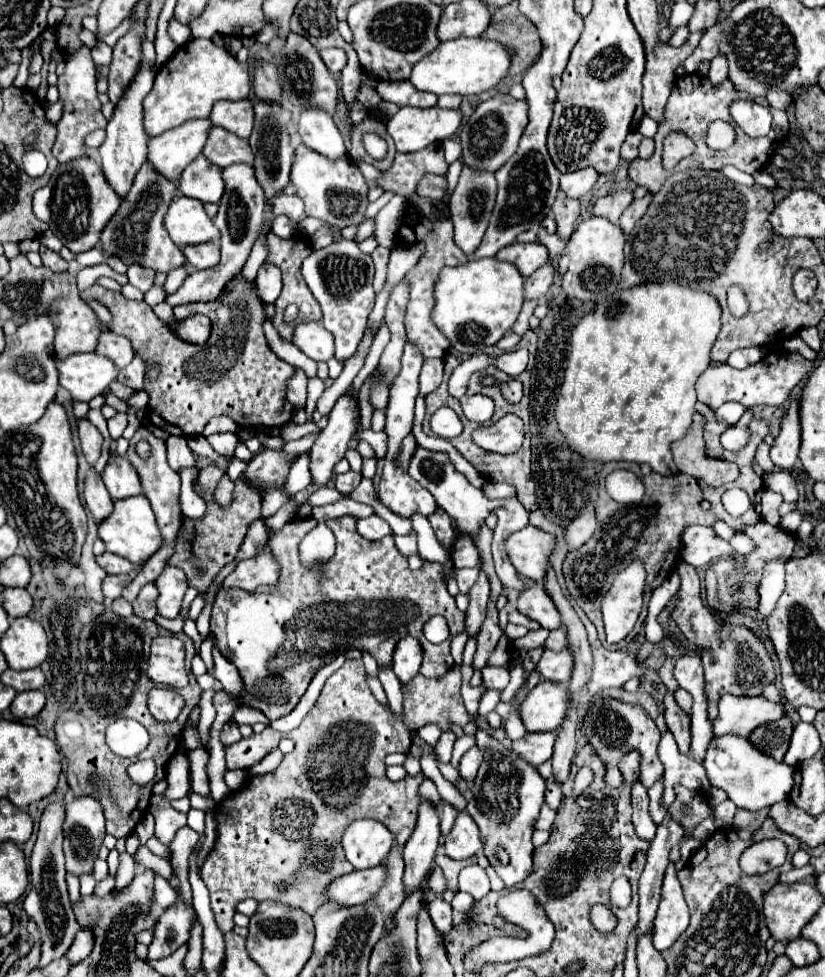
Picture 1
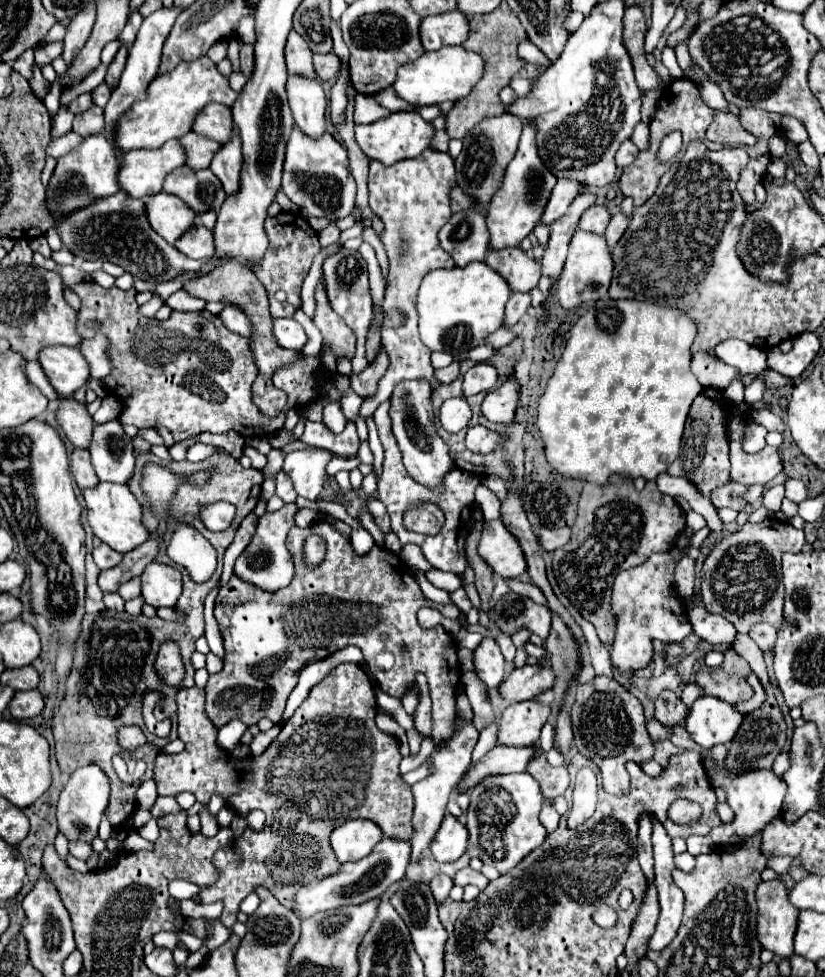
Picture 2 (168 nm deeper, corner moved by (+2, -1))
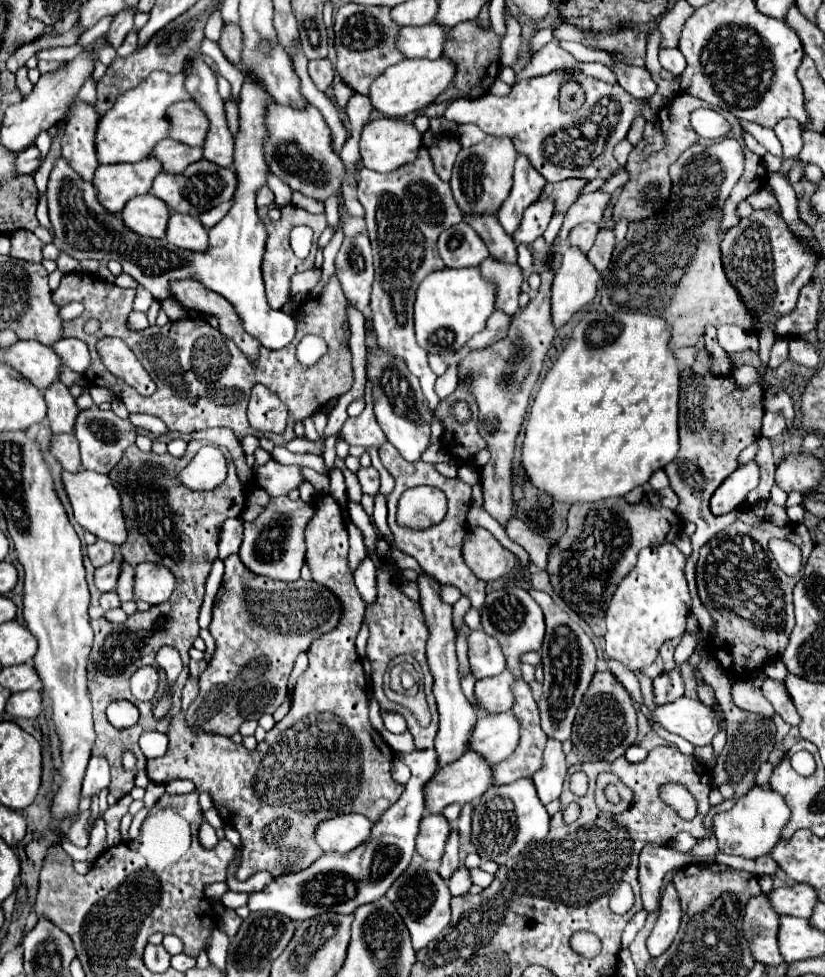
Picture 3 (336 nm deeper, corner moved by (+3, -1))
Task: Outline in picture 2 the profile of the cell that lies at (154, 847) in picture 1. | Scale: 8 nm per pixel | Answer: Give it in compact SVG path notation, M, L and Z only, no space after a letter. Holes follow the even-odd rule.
M149 819L143 827L137 827L137 831L139 831L141 837L145 837L149 841L155 841L159 837L159 827L157 827L157 821L155 819Z

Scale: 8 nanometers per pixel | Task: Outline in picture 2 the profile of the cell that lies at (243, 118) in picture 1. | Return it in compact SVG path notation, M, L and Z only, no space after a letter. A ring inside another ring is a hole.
M209 103L205 105L205 109L201 109L201 113L197 113L195 121L193 121L193 131L197 135L209 137L217 143L225 143L229 141L231 133L233 133L233 117L231 117L231 109L221 105L221 103Z

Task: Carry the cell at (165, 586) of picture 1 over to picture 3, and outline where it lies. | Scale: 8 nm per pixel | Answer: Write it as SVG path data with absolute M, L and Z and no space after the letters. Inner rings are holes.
M140 563L136 565L134 597L152 605L160 605L170 599L176 589L176 577L164 565Z

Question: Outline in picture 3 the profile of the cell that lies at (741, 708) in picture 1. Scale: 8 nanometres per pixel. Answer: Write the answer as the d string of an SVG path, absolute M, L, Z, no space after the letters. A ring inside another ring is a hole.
M680 697L678 701L656 707L652 711L652 717L670 733L676 733L692 745L700 747L710 745L714 735L720 731L716 713L702 701L688 697Z

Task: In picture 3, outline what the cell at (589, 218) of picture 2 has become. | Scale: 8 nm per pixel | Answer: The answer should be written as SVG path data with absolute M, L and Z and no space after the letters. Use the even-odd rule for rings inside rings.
M580 223L580 225L576 225L576 227L572 229L572 233L568 235L568 241L570 241L572 245L580 247L584 253L588 253L590 247L594 245L594 239L596 239L598 231L600 231L598 223Z

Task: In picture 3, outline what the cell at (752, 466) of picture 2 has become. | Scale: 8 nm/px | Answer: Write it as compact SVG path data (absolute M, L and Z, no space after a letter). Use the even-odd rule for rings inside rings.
M752 459L746 465L740 465L732 475L724 479L724 483L714 491L710 499L710 509L714 515L724 515L736 509L740 503L746 501L746 495L756 489L760 483L760 465Z

